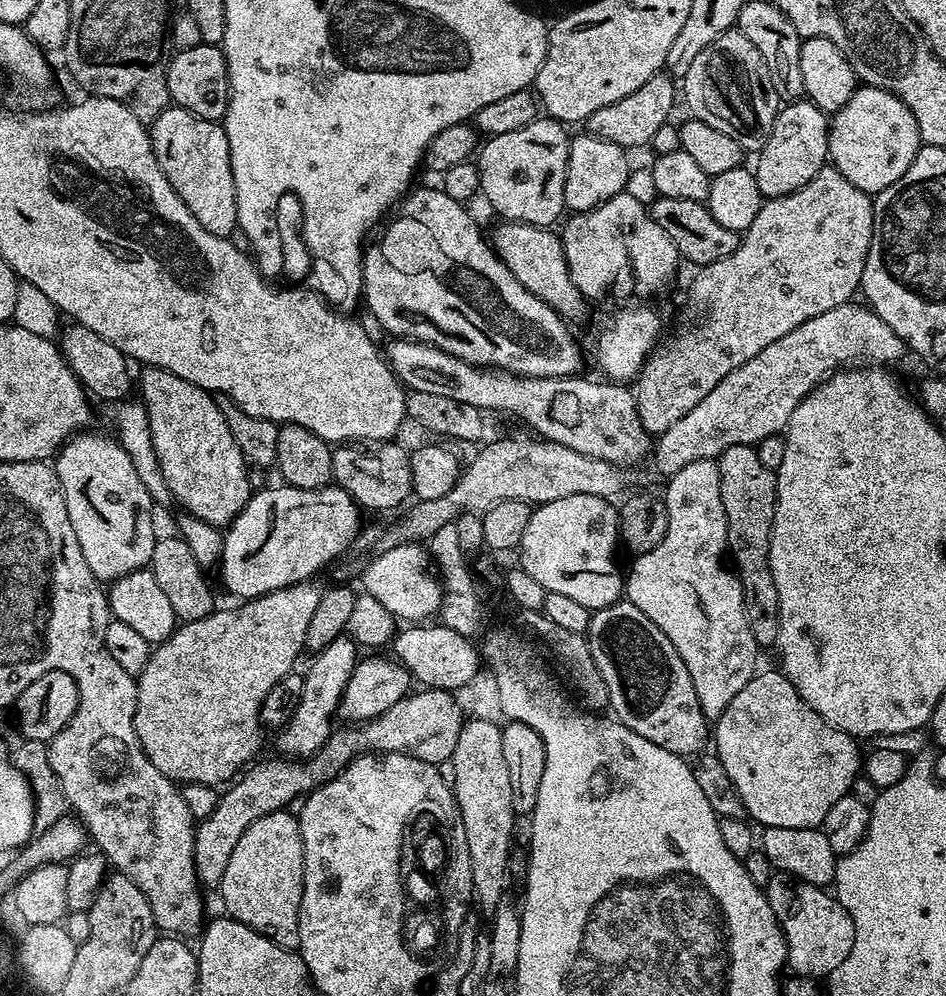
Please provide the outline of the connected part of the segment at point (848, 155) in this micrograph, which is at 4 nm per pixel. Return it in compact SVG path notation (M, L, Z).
M857 87L855 94L835 112L828 125L828 158L831 167L837 168L846 182L854 182L858 190L869 194L886 190L886 186L898 182L898 178L910 170L921 143L914 114L910 114L908 107L885 88Z

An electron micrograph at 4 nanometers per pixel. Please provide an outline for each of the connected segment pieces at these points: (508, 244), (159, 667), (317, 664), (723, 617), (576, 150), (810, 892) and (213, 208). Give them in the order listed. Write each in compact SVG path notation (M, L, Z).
M513 220L500 222L496 228L496 233L490 236L491 247L496 249L496 255L499 263L503 264L504 271L512 275L513 280L520 283L520 287L527 290L528 295L535 296L541 304L548 304L552 307L553 312L560 315L561 321L580 320L584 316L584 304L586 298L574 286L570 278L570 270L564 261L564 248L561 246L560 237L551 227L539 228L529 224L519 224Z
M312 582L291 584L285 588L267 592L265 596L237 603L237 608L224 608L221 612L220 609L214 610L206 618L181 623L170 638L166 638L161 644L153 647L152 653L148 655L146 666L141 670L139 676L135 677L134 730L136 731L136 737L140 739L141 747L144 748L144 753L148 755L150 762L158 768L167 780L173 781L180 786L194 783L219 786L218 784L222 783L223 780L229 779L228 781L231 781L245 765L257 759L256 751L260 748L260 732L262 733L260 723L262 698L266 698L266 694L270 694L270 686L277 684L287 672L291 672L297 667L296 659L299 658L300 652L305 651L306 629L310 626L310 618L314 615L314 609L318 607L320 601L321 589L319 587L315 588L314 585L315 583Z
M342 635L330 646L319 649L309 666L308 672L303 673L304 685L302 686L302 698L298 702L298 710L290 718L290 722L279 729L276 740L277 753L288 758L307 758L315 756L316 751L328 741L328 737L334 731L332 716L337 715L340 698L346 688L346 682L350 674L358 665L357 645L353 644L347 635Z
M716 460L690 462L688 466L682 466L678 474L667 477L666 484L668 489L662 492L668 515L666 538L662 538L654 550L631 561L632 569L626 572L626 598L638 606L638 610L642 610L642 614L646 614L646 618L650 618L650 622L670 638L670 642L674 642L674 650L678 650L682 662L686 662L686 670L690 670L690 682L694 682L694 694L698 694L702 714L709 722L715 722L728 709L730 702L734 702L738 690L742 690L742 686L756 675L758 645L746 622L740 579L726 563L728 531L726 510L722 510L719 463Z
M573 135L568 145L568 165L566 166L566 186L564 187L564 207L569 213L589 212L602 202L614 198L625 191L630 163L629 153L614 142L606 142L597 136Z
M785 872L773 873L764 889L787 942L787 967L795 975L826 978L849 957L854 946L854 922L829 891Z
M169 106L150 125L154 158L162 166L162 174L174 186L178 198L198 218L210 234L231 237L237 231L234 174L230 170L230 146L226 142L223 123L198 118L186 110Z

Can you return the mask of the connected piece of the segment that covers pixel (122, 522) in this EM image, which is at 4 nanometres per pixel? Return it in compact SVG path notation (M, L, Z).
M92 431L71 437L56 453L54 467L58 482L62 486L62 494L66 498L66 514L70 514L70 526L74 526L78 546L82 546L82 558L86 558L86 566L90 566L97 580L111 582L131 572L147 569L151 565L158 531L156 532L152 525L152 496L143 486L142 479L138 478L130 456L115 435L103 436L100 432Z

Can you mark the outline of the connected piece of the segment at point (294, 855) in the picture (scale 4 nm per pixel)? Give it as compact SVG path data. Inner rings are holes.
M291 811L271 812L254 822L238 838L234 854L218 889L223 911L250 926L278 946L300 947L300 903L304 885L304 847L300 821Z

